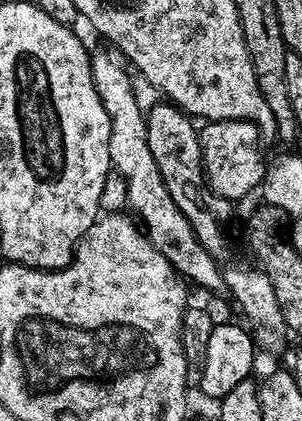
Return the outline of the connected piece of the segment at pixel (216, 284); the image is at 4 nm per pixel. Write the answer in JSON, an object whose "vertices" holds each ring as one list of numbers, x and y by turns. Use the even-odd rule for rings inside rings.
{"vertices":[[104,49,97,52,95,50,90,55,91,77,94,79,95,90,102,99,106,113,110,116,110,157,113,170,125,179,127,206,139,221,151,245,161,251,179,275,193,286,196,284,212,293,224,293,227,288,217,258,212,257,202,247,202,243,198,242,198,237,194,235,189,221,171,198,161,171,154,162,146,139,145,114,138,107,135,99,131,72,123,60,120,60,111,50]]}

